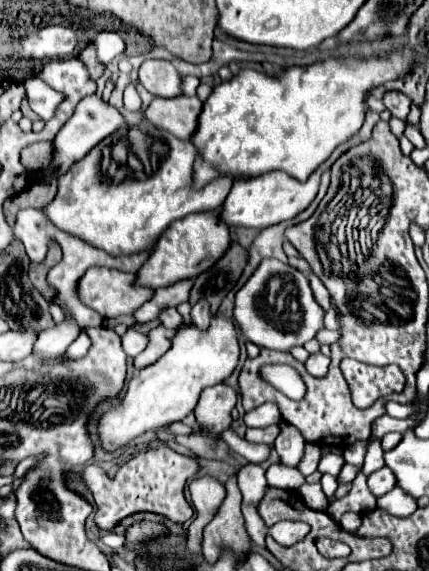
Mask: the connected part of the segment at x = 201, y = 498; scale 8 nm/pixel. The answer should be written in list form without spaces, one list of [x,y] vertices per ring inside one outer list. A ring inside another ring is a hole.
[[[201,476],[195,478],[189,486],[191,490],[191,502],[197,510],[195,520],[189,526],[189,548],[193,554],[201,554],[201,536],[203,536],[203,528],[213,520],[213,516],[217,514],[219,506],[223,504],[227,490],[225,486],[213,478],[213,476]]]

